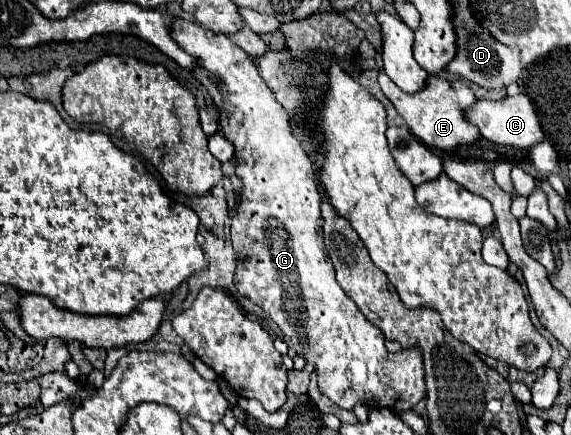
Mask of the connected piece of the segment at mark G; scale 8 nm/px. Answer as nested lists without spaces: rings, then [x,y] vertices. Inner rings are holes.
[[[175,17],[171,35],[177,39],[181,49],[199,59],[201,69],[193,75],[213,97],[221,111],[223,135],[235,145],[235,169],[243,181],[243,195],[237,215],[231,219],[231,241],[235,253],[245,257],[245,263],[235,273],[237,293],[259,305],[263,313],[279,325],[285,335],[285,343],[295,349],[299,357],[315,365],[319,391],[341,409],[353,409],[357,403],[381,405],[397,413],[413,409],[425,397],[423,353],[417,347],[403,349],[401,353],[389,353],[385,349],[385,335],[381,329],[367,321],[367,317],[339,287],[321,237],[321,197],[315,187],[313,165],[289,127],[287,111],[281,103],[277,103],[273,91],[261,79],[251,57],[227,35],[213,33],[179,17]]]

